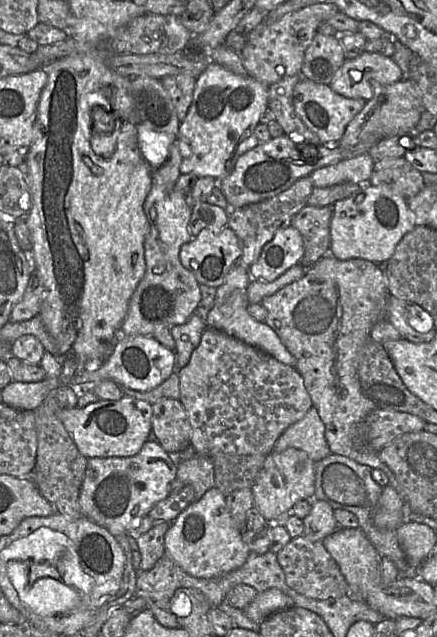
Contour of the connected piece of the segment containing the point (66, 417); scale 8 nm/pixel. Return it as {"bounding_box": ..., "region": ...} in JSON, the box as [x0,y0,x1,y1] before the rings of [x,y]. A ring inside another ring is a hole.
{"bounding_box":[39,351,152,459],"region":[[[45,351],[39,365],[45,372],[49,386],[49,395],[45,398],[43,404],[53,410],[61,420],[84,457],[87,459],[130,457],[140,452],[143,444],[148,440],[152,428],[152,404],[125,395],[119,400],[98,400],[84,408],[61,408],[55,396],[56,389],[61,386],[59,382],[61,360]]]}

